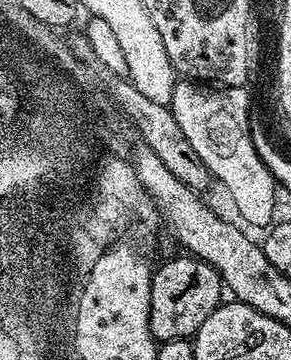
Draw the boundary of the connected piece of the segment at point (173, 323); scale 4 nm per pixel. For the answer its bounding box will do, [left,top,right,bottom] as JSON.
[148,254,222,342]

